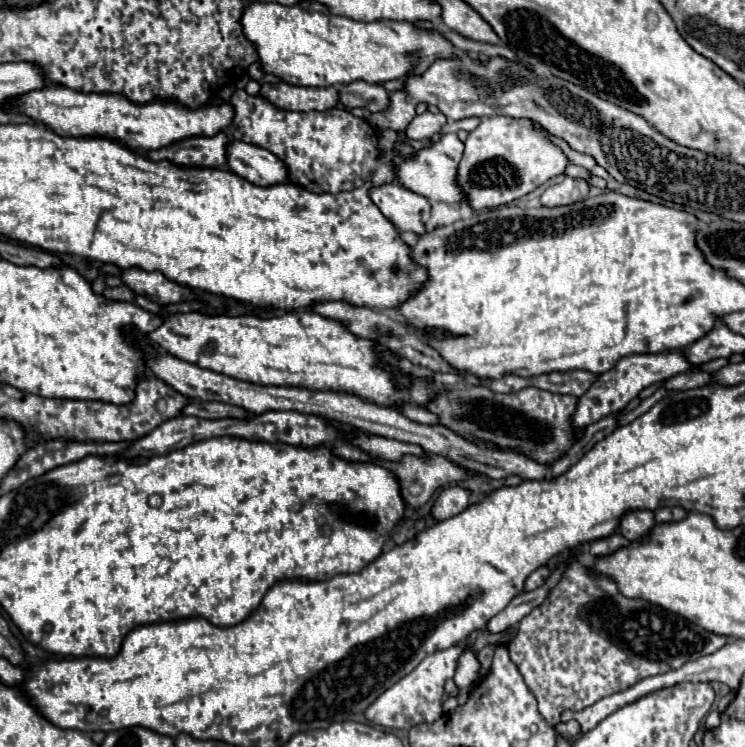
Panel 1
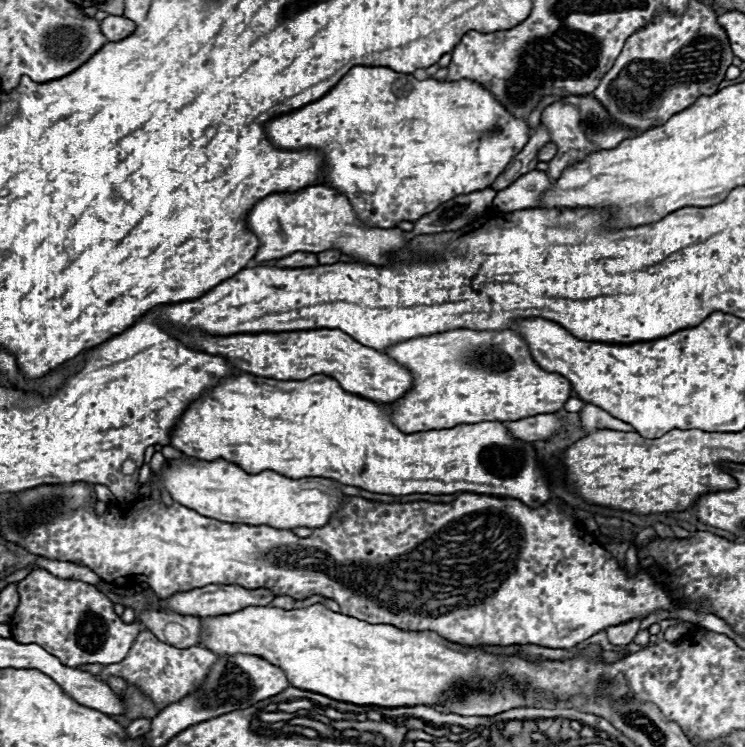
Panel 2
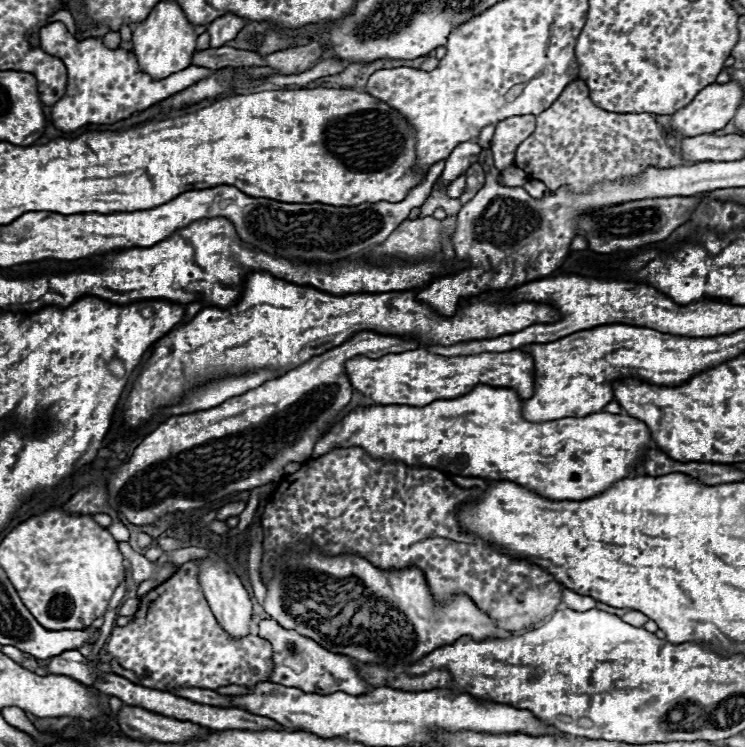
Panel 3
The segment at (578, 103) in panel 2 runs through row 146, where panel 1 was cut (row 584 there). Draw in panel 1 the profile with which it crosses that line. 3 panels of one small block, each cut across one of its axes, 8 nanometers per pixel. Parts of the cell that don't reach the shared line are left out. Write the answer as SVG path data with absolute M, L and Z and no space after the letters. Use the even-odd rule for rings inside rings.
M574 562L546 596L544 604L520 620L516 636L508 642L508 650L528 690L538 700L538 712L550 726L556 726L560 722L562 710L578 712L582 708L588 708L600 698L622 692L648 676L676 670L688 660L712 654L726 642L726 636L712 634L656 604L622 596L612 580L590 576L584 566Z

